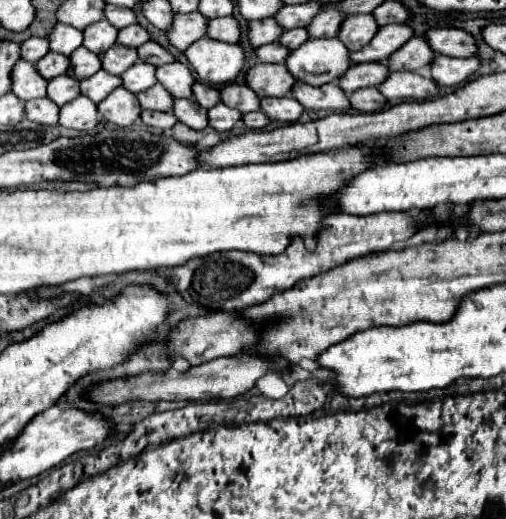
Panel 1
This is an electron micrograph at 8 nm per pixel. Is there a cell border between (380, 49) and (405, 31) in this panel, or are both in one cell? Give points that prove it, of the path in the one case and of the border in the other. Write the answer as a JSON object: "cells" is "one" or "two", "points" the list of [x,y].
{"cells":"one","points":[[392,41]]}

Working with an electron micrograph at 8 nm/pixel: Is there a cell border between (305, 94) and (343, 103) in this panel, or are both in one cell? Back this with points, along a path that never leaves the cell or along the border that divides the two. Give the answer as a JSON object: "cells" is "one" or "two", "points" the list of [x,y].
{"cells":"one","points":[[322,104]]}

